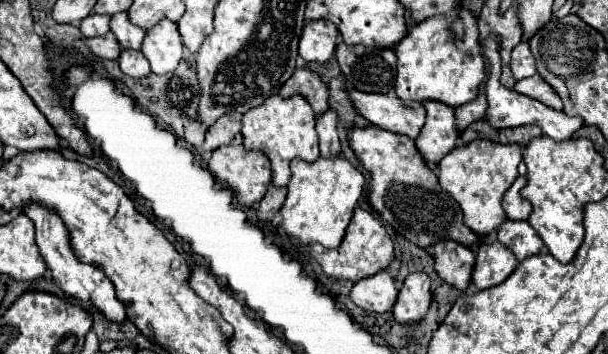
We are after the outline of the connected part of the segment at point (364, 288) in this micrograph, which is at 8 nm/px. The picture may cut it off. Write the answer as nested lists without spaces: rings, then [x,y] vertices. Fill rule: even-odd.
[[[381,271],[373,277],[361,279],[351,289],[351,301],[371,313],[387,313],[397,301],[395,281],[387,271]]]

